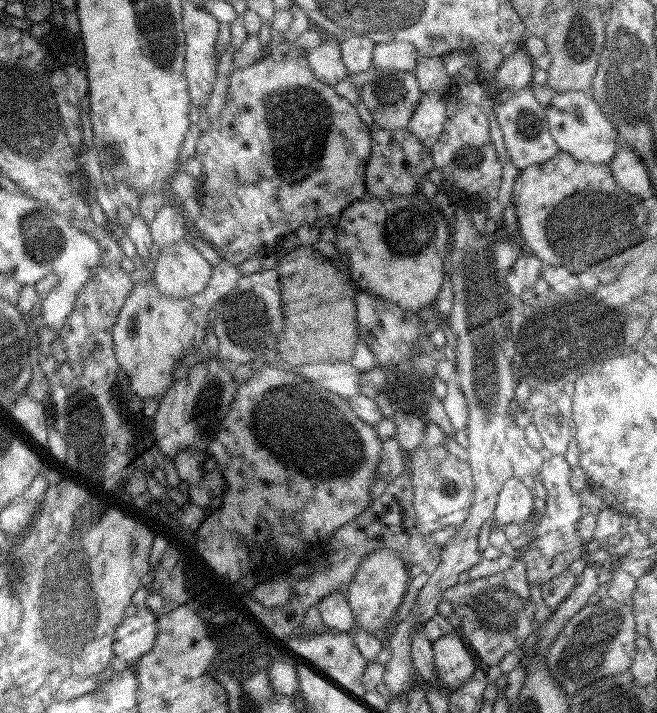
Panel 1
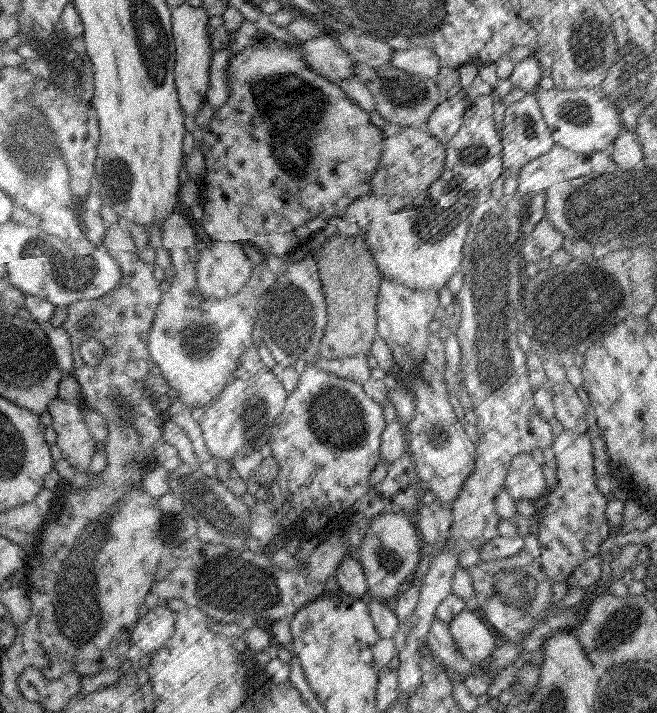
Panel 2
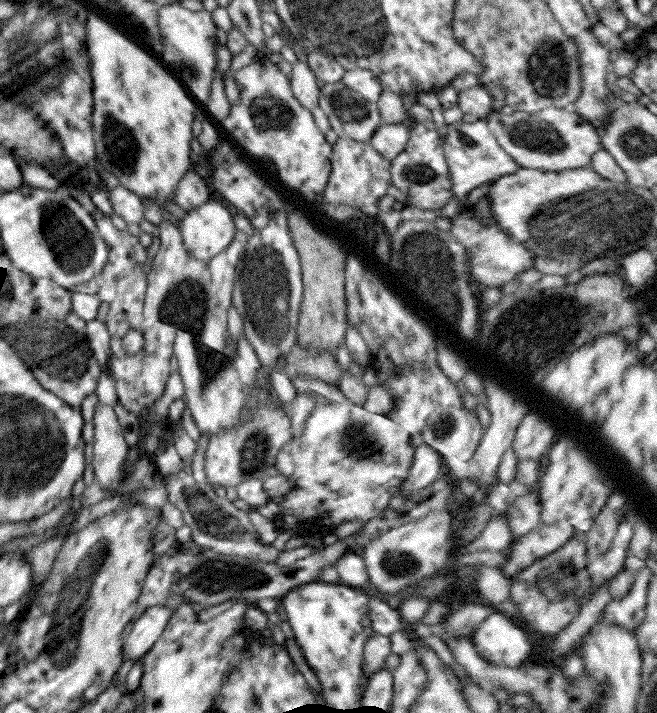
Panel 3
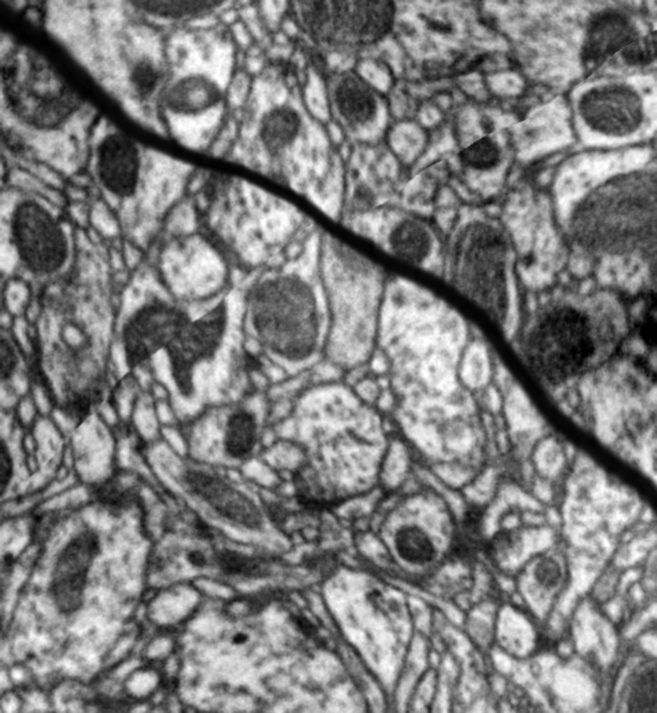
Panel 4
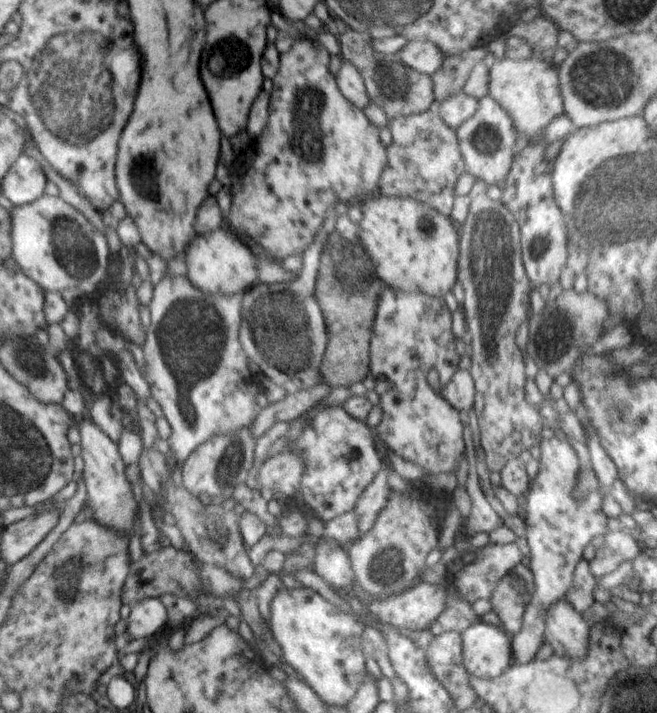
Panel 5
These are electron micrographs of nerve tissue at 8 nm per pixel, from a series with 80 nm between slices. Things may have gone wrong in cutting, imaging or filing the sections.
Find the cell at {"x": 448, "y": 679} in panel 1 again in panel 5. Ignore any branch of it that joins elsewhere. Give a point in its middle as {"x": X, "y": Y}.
{"x": 487, "y": 653}

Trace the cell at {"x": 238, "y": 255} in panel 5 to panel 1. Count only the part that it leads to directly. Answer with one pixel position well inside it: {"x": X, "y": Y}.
{"x": 182, "y": 270}

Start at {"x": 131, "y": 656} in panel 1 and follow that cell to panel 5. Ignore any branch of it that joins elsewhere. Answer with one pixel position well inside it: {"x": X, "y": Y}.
{"x": 148, "y": 617}

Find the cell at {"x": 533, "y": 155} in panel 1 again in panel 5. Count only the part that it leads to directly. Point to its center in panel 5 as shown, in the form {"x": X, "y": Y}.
{"x": 527, "y": 85}

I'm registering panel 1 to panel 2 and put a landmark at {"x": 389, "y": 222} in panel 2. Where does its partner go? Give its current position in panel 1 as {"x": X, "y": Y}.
{"x": 359, "y": 229}

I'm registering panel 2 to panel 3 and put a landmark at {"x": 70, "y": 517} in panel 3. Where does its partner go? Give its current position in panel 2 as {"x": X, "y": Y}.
{"x": 56, "y": 508}

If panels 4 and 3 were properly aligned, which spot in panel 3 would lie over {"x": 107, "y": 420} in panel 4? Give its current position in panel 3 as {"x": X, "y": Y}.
{"x": 134, "y": 442}

